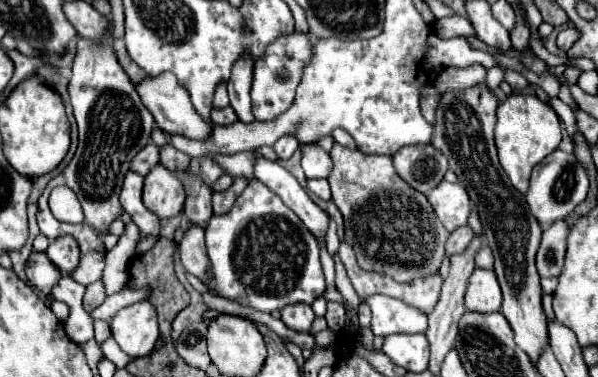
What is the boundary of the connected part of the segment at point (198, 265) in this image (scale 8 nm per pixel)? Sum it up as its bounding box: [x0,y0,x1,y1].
[179,224,211,282]

